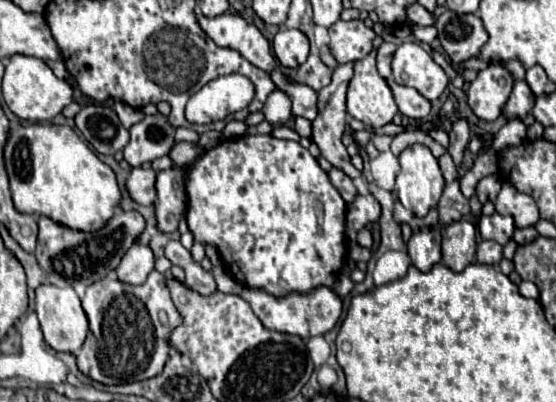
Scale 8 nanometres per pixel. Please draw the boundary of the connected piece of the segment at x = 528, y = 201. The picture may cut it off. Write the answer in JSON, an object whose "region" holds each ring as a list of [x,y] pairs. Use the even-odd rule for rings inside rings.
{"region":[[[503,182],[503,188],[495,200],[495,208],[499,214],[509,214],[515,218],[517,228],[535,226],[539,222],[539,208],[529,194],[519,192],[509,182]]]}

